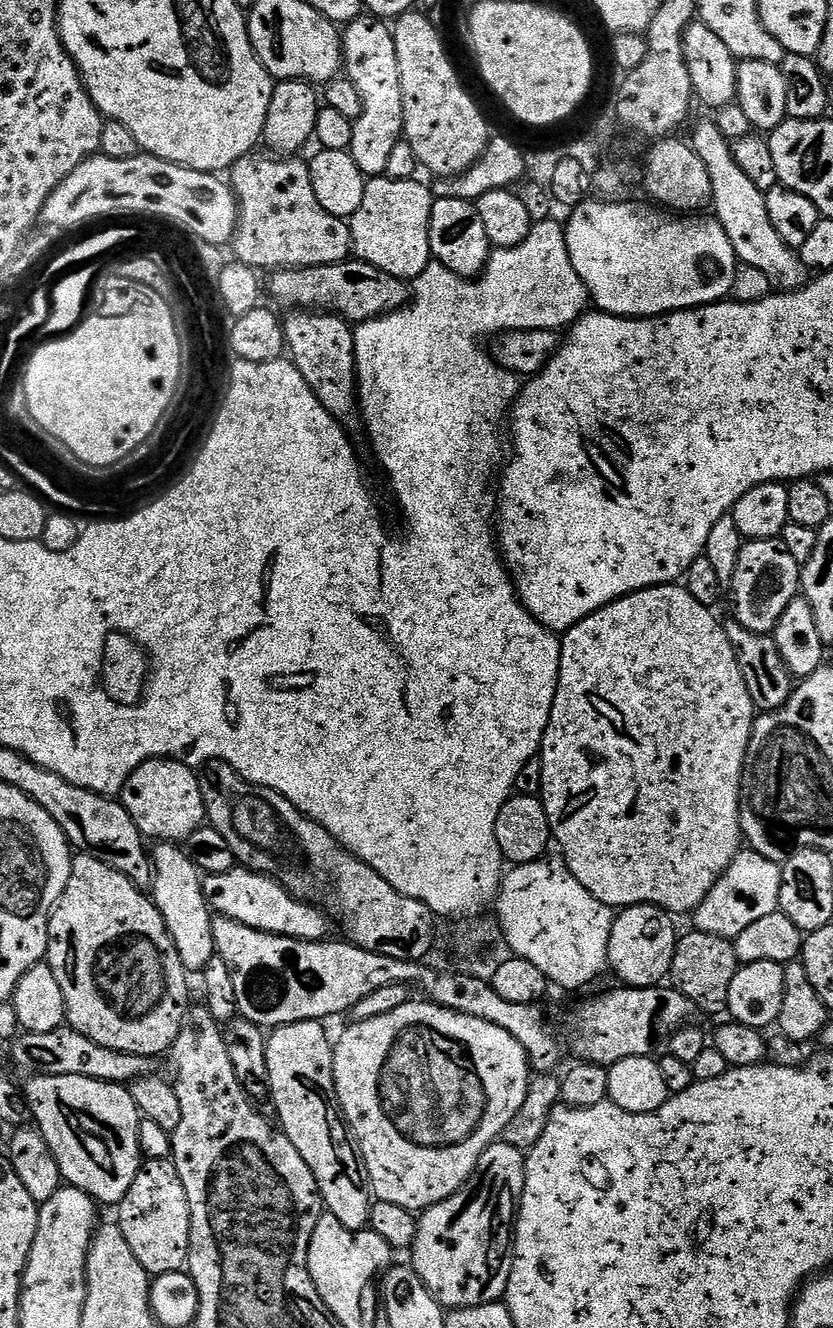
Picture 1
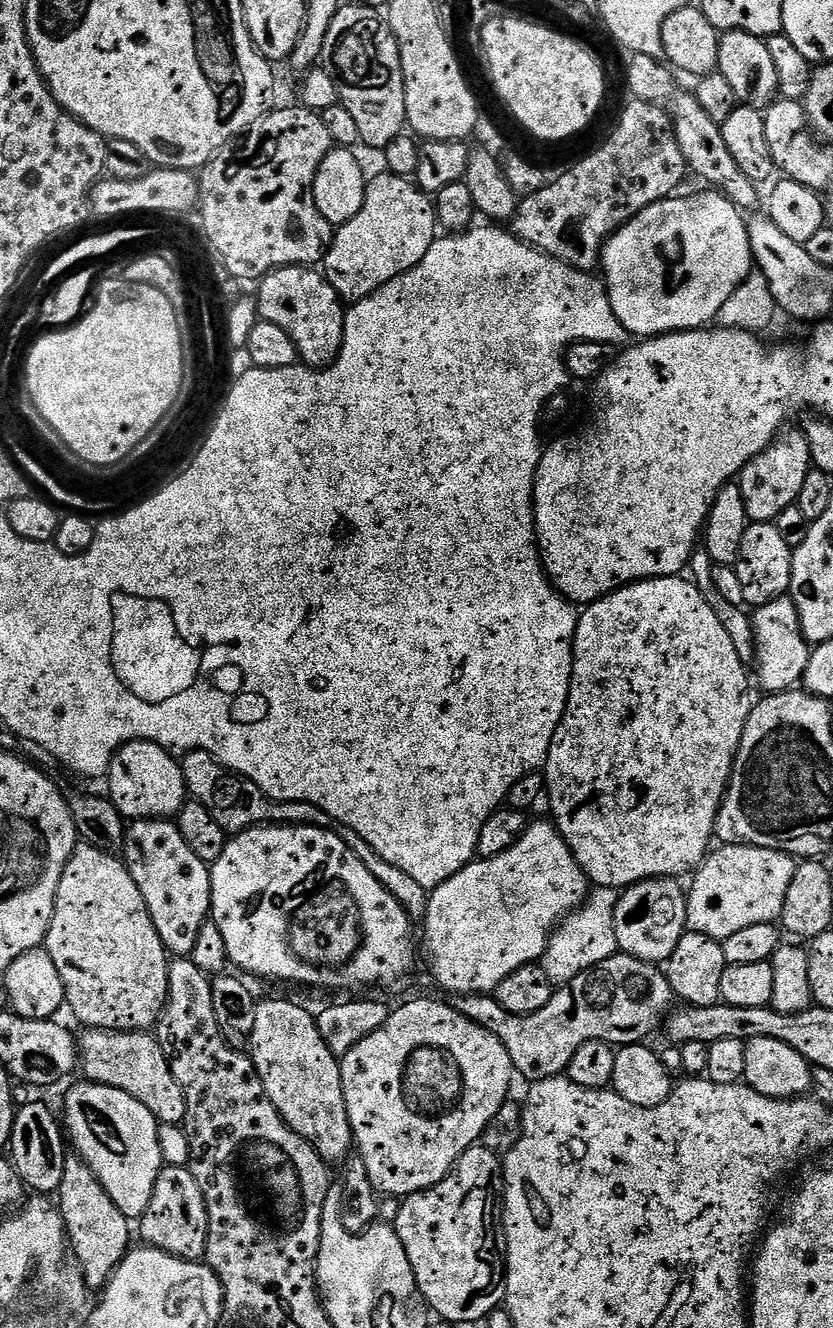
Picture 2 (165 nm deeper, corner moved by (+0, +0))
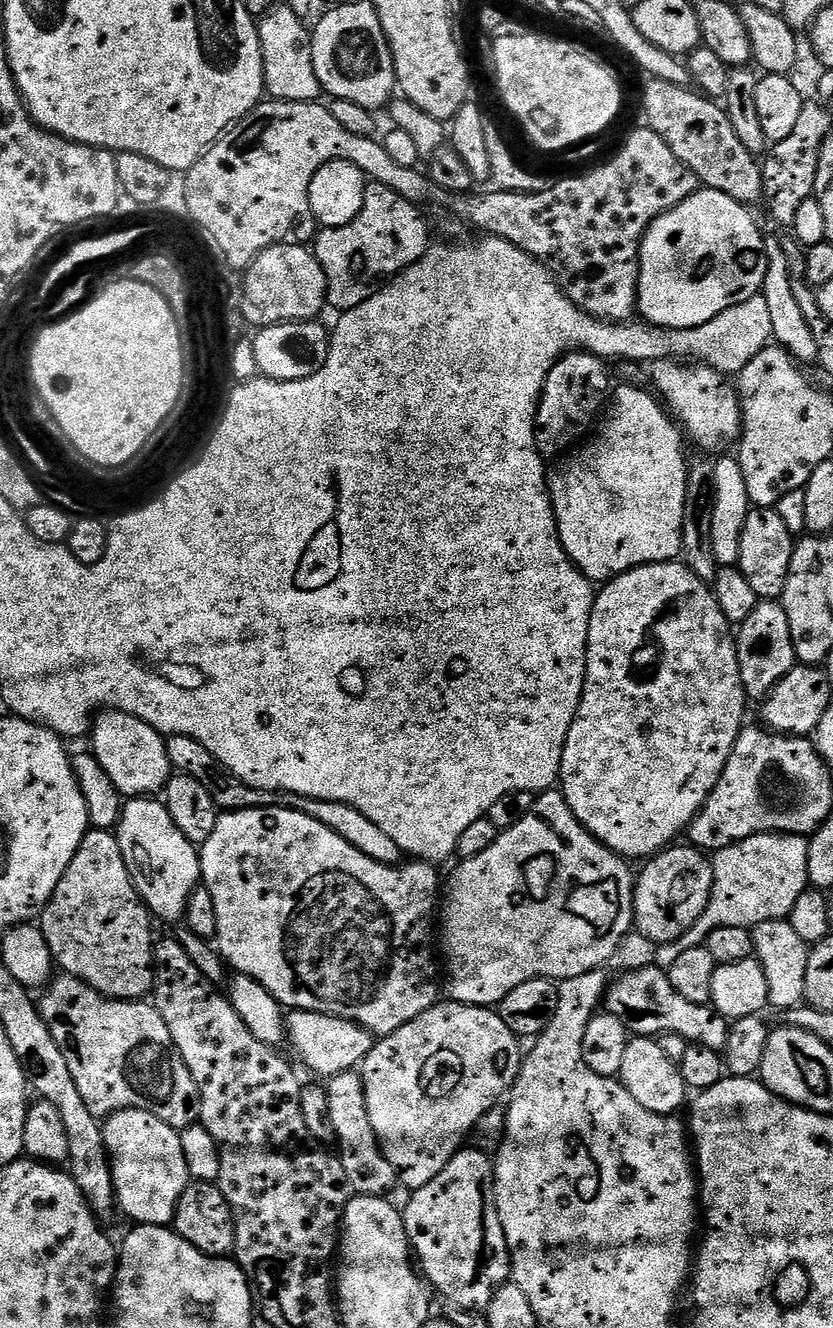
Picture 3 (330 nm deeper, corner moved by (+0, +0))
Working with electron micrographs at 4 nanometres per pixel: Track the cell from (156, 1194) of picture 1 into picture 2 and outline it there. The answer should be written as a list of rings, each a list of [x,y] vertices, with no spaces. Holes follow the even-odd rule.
[[[165,1166],[154,1184],[154,1194],[146,1214],[138,1221],[138,1236],[145,1245],[162,1250],[183,1260],[204,1260],[208,1241],[208,1210],[206,1198],[194,1178],[191,1167]]]

